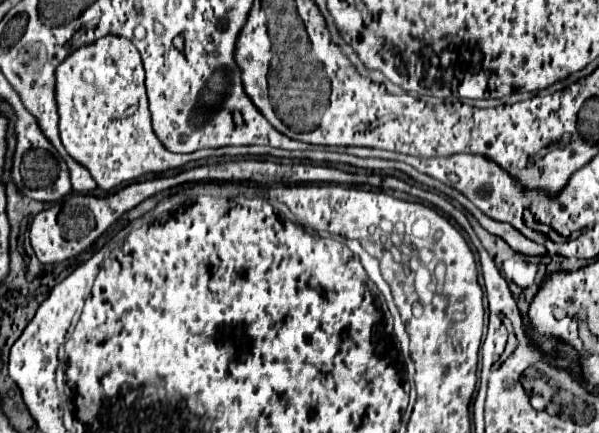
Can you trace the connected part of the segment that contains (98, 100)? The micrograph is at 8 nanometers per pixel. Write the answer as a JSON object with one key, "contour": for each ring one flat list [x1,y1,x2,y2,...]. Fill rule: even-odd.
{"contour":[[105,35,97,39,95,43,83,45,81,49,73,51,57,67,55,89,57,89,57,115,59,115,61,143,65,151,91,173,91,177,97,181,97,187,103,191,111,191,119,187,121,183,133,181,147,173,165,173,167,169,183,167,189,161,219,157,219,155,273,155,273,157,291,157,291,159,311,159,311,161,321,161,321,163,347,163,353,167,373,169,373,171,399,169,411,179,415,179,417,183,423,183,459,201,479,221,483,229,487,229,495,237,501,237,513,251,529,255,529,257,539,257,547,253,543,245,529,241,509,223,499,223,499,221,491,221,489,217,485,217,467,197,463,197,453,187,441,185,441,181,429,175,423,175,405,163,383,161,383,159,359,159,353,155,329,153,329,151,289,151,273,149,273,147,221,147,221,149,201,149,191,155,169,153,159,143,159,139,155,137,151,129,151,114,147,105,147,93,145,93,145,71,139,51,129,39,123,39,117,35]]}

